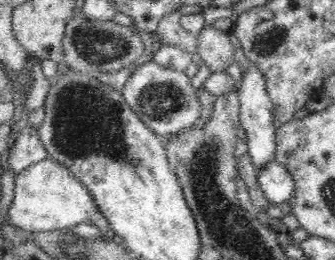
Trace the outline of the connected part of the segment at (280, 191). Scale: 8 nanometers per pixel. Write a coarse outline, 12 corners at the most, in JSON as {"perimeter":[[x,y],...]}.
{"perimeter":[[275,160],[257,168],[257,185],[272,204],[294,193],[289,170]]}

